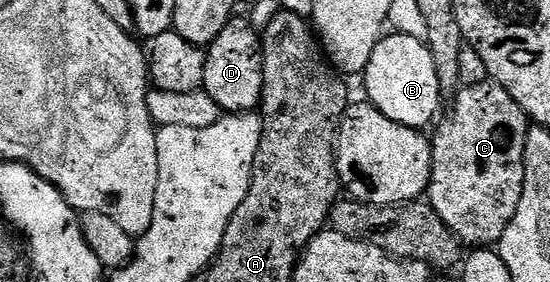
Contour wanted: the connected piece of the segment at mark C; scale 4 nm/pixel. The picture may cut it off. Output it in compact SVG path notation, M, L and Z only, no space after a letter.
M492 79L481 85L464 86L457 95L453 110L440 118L441 126L431 137L433 174L427 204L447 223L462 246L493 247L500 242L511 219L515 219L519 207L531 122L523 107Z

